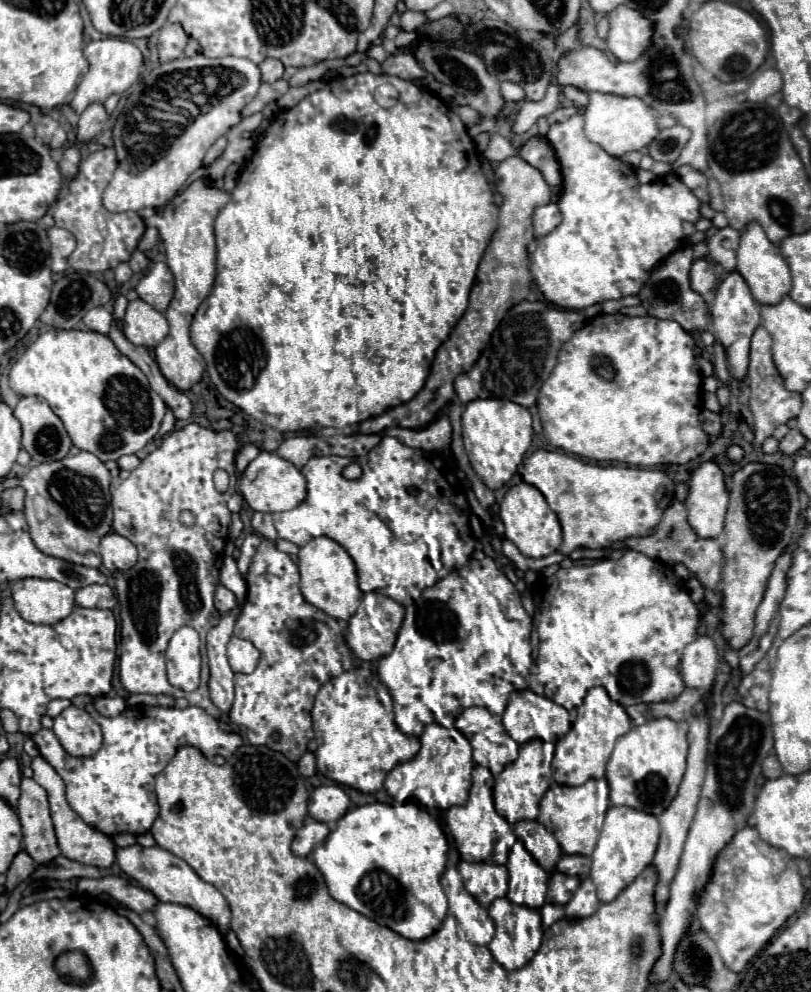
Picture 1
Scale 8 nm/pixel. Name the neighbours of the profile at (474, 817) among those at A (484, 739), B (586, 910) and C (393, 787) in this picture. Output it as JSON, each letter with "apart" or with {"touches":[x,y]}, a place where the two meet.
{"A":{"touches":[489,770]},"B":"apart","C":{"touches":[459,804]}}

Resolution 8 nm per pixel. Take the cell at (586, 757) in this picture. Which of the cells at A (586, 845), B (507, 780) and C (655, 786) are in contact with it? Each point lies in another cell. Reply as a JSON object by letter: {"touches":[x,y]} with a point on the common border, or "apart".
{"A":{"touches":[578,785]},"B":{"touches":[551,765]},"C":{"touches":[616,740]}}

